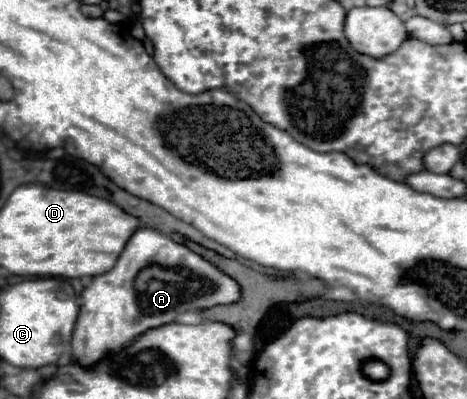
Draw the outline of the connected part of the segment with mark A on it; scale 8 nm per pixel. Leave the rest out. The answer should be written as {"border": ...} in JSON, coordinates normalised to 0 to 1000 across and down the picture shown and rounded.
{"border":[[[308,564],[274,599],[248,664],[197,694],[171,749],[171,784],[154,840],[154,900],[193,920],[231,880],[257,880],[257,870],[283,860],[291,840],[368,810],[381,784],[505,759],[514,749],[514,714],[475,679],[463,679],[441,649],[428,649],[428,639],[403,629],[403,619]]]}

